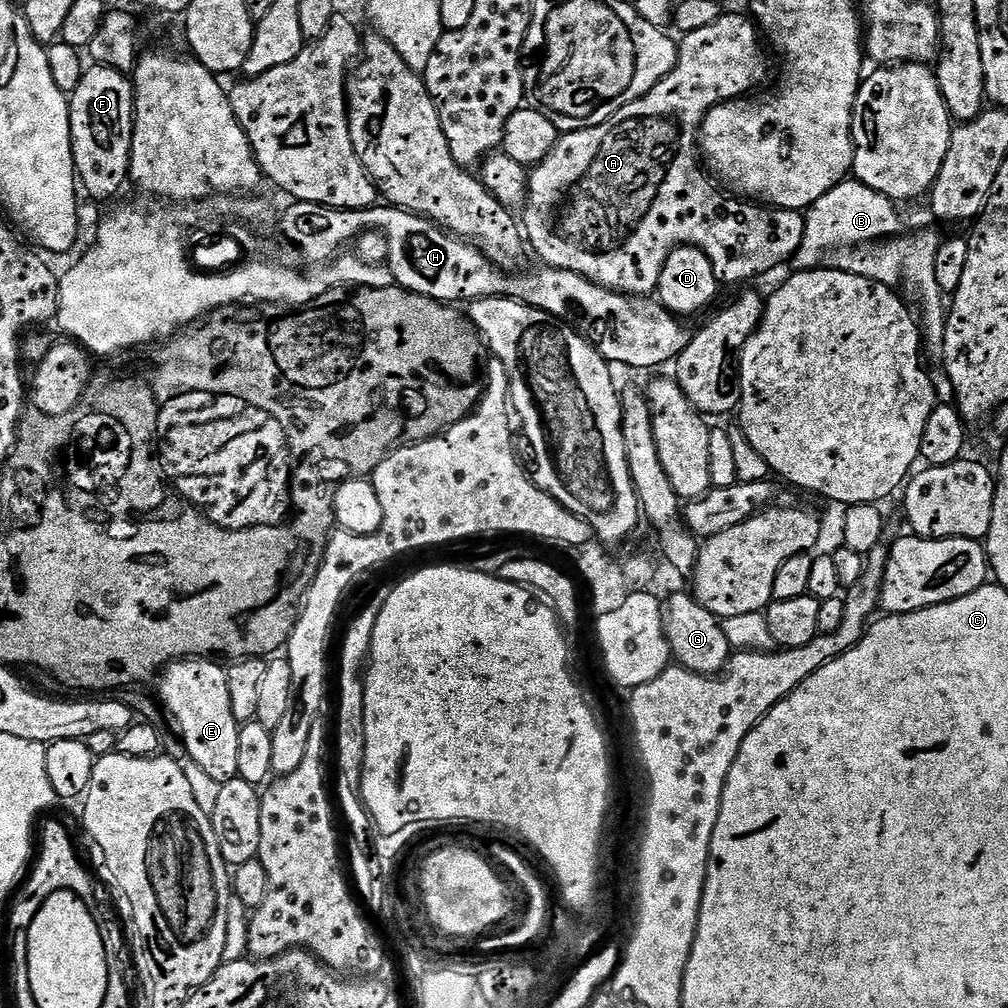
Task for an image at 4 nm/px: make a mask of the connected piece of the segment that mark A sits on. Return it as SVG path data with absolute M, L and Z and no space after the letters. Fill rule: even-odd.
M729 11L717 18L717 21L712 22L710 26L684 34L678 44L674 70L670 70L670 74L666 74L666 78L662 78L662 82L658 82L658 86L654 86L654 90L650 90L642 98L630 102L630 106L622 106L622 110L618 110L618 114L614 114L602 126L563 133L557 139L554 150L550 150L550 154L546 156L544 161L531 169L528 199L522 210L522 224L525 235L530 241L531 251L533 253L536 251L544 259L541 261L547 267L576 272L580 276L586 277L587 280L593 280L595 284L600 284L603 288L609 288L612 292L622 292L625 296L647 297L651 297L655 293L662 274L662 266L666 266L666 258L670 258L674 249L685 246L700 248L707 254L714 266L716 279L721 285L744 284L747 280L754 279L755 276L764 276L767 272L775 273L780 268L776 262L776 252L768 252L768 256L764 256L764 228L760 228L760 232L752 232L752 228L744 228L744 212L740 212L740 208L745 201L740 198L731 200L730 197L723 196L718 189L712 188L711 182L713 183L713 181L710 179L709 173L702 167L702 156L698 151L698 137L705 114L711 108L725 104L727 100L739 100L747 97L753 91L751 88L764 80L764 52L760 49L762 36L757 25L747 15L744 16ZM744 240L748 240L748 244L756 244L756 248L748 248L748 252L744 252L744 248L740 248L740 244L744 244Z

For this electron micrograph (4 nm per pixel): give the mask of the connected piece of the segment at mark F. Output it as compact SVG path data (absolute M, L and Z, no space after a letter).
M92 66L85 71L80 85L70 93L70 130L72 153L78 184L96 200L108 200L130 180L128 167L132 153L134 84L125 73L113 68Z

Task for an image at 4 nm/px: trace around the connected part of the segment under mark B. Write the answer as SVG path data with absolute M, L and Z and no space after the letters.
M855 178L845 179L807 209L805 238L795 254L794 264L802 272L809 272L811 268L833 268L858 274L893 290L899 289L899 284L905 284L920 303L918 314L922 319L927 351L929 348L936 358L940 358L944 354L949 309L946 293L934 276L934 258L938 258L942 236L928 228L934 224L931 211L914 213L908 220L912 229L908 229L896 208L899 208L897 201L889 196L870 190L870 186Z

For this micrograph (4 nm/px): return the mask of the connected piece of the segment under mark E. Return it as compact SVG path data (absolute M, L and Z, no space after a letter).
M189 658L187 660L177 660L176 663L168 665L164 669L162 675L159 677L160 683L160 696L158 695L159 703L162 705L163 711L172 715L172 720L177 724L175 727L178 729L180 740L184 743L184 750L187 759L192 759L191 763L195 767L200 768L206 774L210 774L210 778L214 778L214 782L225 784L228 780L235 780L238 777L238 734L240 733L241 724L234 718L234 710L230 708L230 686L228 685L227 671L222 667L219 668L217 661L212 658Z

